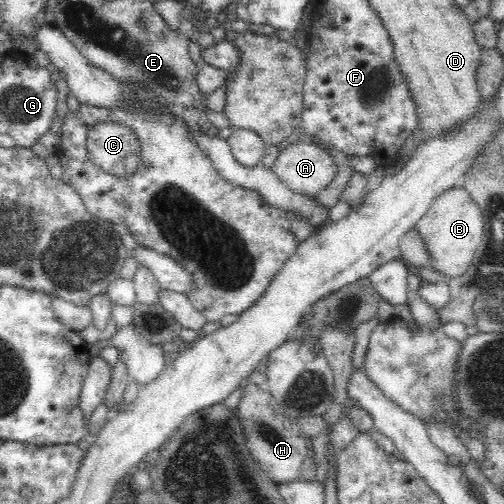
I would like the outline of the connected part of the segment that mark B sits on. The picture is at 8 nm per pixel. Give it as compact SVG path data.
M460 184L441 192L430 205L426 214L414 228L424 239L429 252L431 267L444 276L444 280L461 276L468 270L475 250L484 238L485 222L480 207Z

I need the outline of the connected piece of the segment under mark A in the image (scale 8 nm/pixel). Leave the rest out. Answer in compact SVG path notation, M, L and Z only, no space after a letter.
M292 138L281 146L271 169L276 173L276 177L288 187L288 190L296 194L314 197L319 190L326 188L332 182L337 171L337 164L334 157L318 142L316 144L299 142Z

